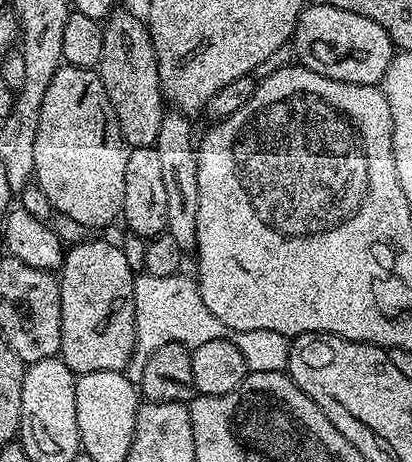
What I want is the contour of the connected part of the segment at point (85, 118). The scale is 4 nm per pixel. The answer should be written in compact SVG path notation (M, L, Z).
M69 63L53 74L49 90L39 107L37 138L33 142L34 179L55 212L68 215L88 230L107 228L123 215L125 202L125 162L129 145L123 139L118 116L110 104L105 85L93 68L78 68Z

